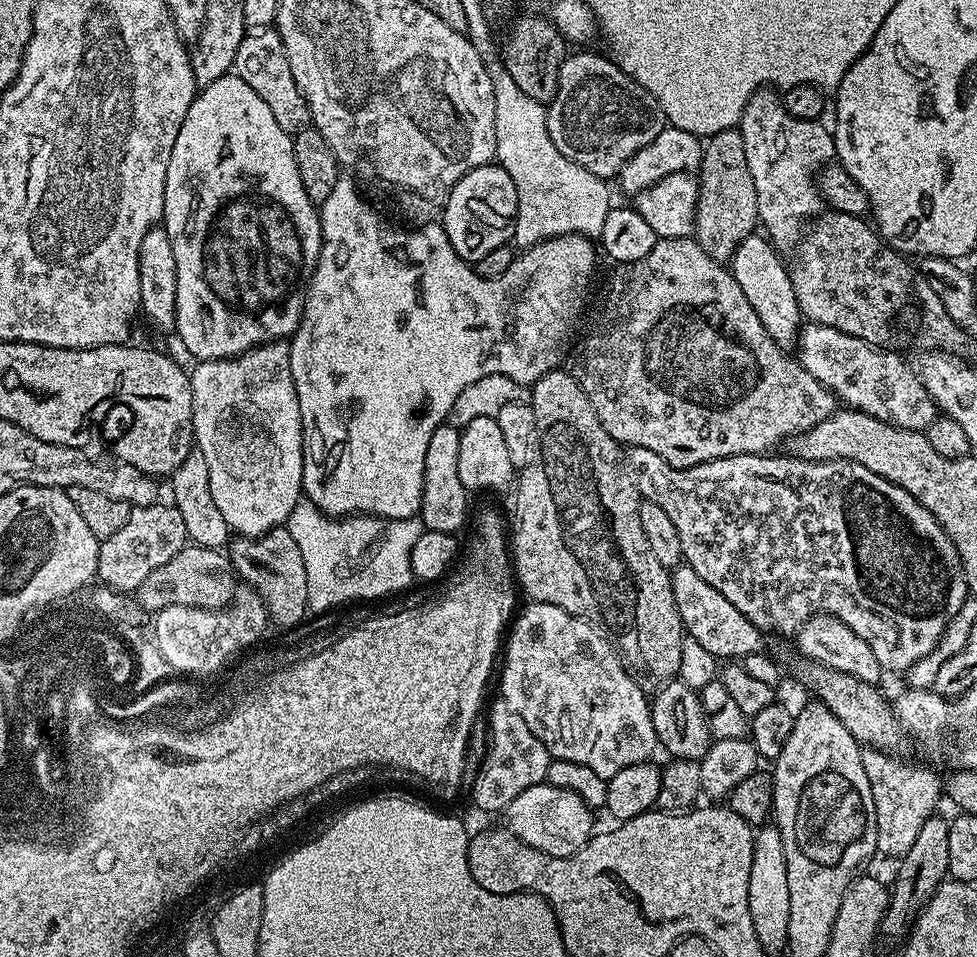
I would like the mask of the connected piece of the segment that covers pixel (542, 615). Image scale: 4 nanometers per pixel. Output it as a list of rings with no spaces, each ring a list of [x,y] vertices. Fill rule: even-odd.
[[[535,602],[527,606],[529,608],[520,608],[518,615],[511,621],[506,647],[502,652],[504,673],[500,676],[499,695],[508,703],[510,710],[519,714],[522,722],[534,730],[552,760],[590,766],[594,774],[605,778],[618,774],[624,767],[651,761],[652,751],[657,751],[658,741],[650,700],[624,668],[615,647],[587,620],[571,616],[558,606]]]

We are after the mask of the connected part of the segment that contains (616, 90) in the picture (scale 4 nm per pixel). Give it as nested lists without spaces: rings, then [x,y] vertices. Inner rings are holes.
[[[576,50],[565,55],[564,65],[558,74],[558,90],[552,101],[546,105],[548,113],[548,129],[550,138],[554,138],[554,146],[570,158],[570,162],[578,162],[590,174],[601,178],[615,177],[631,161],[638,150],[645,148],[666,126],[664,111],[658,106],[656,99],[645,88],[638,86],[607,55],[595,56],[592,50]]]

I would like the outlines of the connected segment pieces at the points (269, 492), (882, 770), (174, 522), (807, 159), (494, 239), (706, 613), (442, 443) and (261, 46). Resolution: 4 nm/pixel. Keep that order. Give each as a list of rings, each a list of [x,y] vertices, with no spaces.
[[[273,340],[267,344],[257,344],[255,348],[244,352],[241,356],[234,356],[230,360],[202,360],[195,365],[196,369],[191,369],[190,379],[192,382],[192,434],[194,437],[195,447],[202,454],[202,458],[206,458],[206,466],[210,466],[210,494],[214,497],[214,502],[218,506],[218,510],[222,510],[222,518],[226,518],[229,529],[237,537],[240,538],[259,538],[266,535],[270,530],[287,525],[291,512],[297,503],[302,500],[302,489],[304,479],[302,478],[302,470],[304,469],[304,431],[302,430],[302,414],[298,410],[298,394],[294,390],[294,378],[290,374],[290,354],[288,353],[288,344],[284,340]]]
[[[871,746],[862,751],[862,766],[866,770],[866,778],[870,778],[870,794],[874,794],[874,814],[876,815],[876,851],[882,857],[893,856],[899,858],[914,846],[914,838],[918,838],[918,830],[928,817],[937,811],[936,803],[942,800],[942,780],[939,780],[928,768],[915,768],[912,764],[903,764],[895,760],[895,755],[881,752],[880,749]]]
[[[171,503],[133,507],[130,518],[126,518],[126,526],[100,541],[96,576],[116,592],[135,593],[136,588],[146,582],[148,575],[154,574],[158,566],[166,566],[166,562],[170,562],[170,558],[174,558],[174,554],[181,552],[188,543],[186,522]]]
[[[768,86],[746,102],[738,130],[746,146],[754,194],[758,194],[759,223],[777,252],[791,253],[802,239],[804,223],[821,215],[822,197],[817,188],[817,173],[836,160],[833,133],[829,125],[827,128],[820,120],[794,118],[794,114],[784,109],[781,93]]]
[[[495,162],[483,164],[470,170],[448,191],[443,201],[444,217],[442,223],[450,238],[450,246],[463,260],[475,262],[486,258],[490,250],[509,243],[516,230],[516,211],[518,210],[518,190],[514,178]]]
[[[681,563],[671,569],[674,602],[678,606],[678,614],[684,623],[685,633],[694,642],[699,642],[710,654],[724,662],[732,662],[761,651],[765,647],[761,629],[756,623],[746,618],[738,606],[733,606],[727,598],[722,598],[710,582],[702,582],[698,574],[694,574],[691,566]]]
[[[442,423],[434,434],[430,434],[430,443],[426,446],[426,466],[422,474],[422,502],[418,520],[430,532],[459,533],[464,519],[468,516],[468,499],[470,493],[462,486],[462,478],[458,478],[458,442],[460,429],[453,424]]]
[[[274,26],[245,31],[238,46],[234,72],[242,78],[242,82],[246,82],[246,86],[250,86],[250,90],[254,90],[254,94],[258,94],[258,98],[262,98],[262,102],[266,102],[266,106],[270,106],[270,111],[274,113],[274,119],[278,126],[282,126],[282,130],[295,134],[312,124],[310,106],[302,90],[298,90],[298,82],[294,82],[294,74],[290,74],[290,58]]]

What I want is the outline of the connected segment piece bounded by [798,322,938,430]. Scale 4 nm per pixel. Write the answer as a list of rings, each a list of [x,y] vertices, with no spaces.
[[[811,322],[805,323],[803,327],[801,327],[798,333],[798,349],[800,348],[800,352],[798,351],[798,359],[800,365],[804,367],[810,374],[814,374],[814,378],[818,378],[818,382],[822,382],[822,386],[826,386],[830,391],[835,394],[837,398],[841,401],[844,400],[849,409],[859,410],[865,412],[866,414],[870,414],[874,418],[878,418],[882,422],[886,422],[887,424],[893,424],[895,428],[914,428],[917,430],[923,430],[927,428],[930,422],[934,422],[938,415],[938,409],[936,407],[936,403],[932,401],[931,394],[926,390],[926,386],[924,385],[924,381],[921,380],[919,371],[914,367],[911,368],[910,365],[907,364],[906,361],[903,360],[902,357],[899,356],[896,352],[888,352],[887,347],[877,346],[875,344],[868,344],[865,340],[859,340],[858,338],[854,338],[850,334],[846,334],[842,330],[834,330],[830,326],[822,326],[821,324],[814,324]]]

